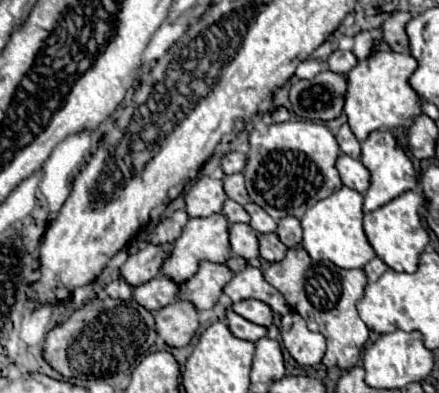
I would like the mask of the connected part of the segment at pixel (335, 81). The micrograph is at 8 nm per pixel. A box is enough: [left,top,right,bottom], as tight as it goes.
[290,71,346,121]

